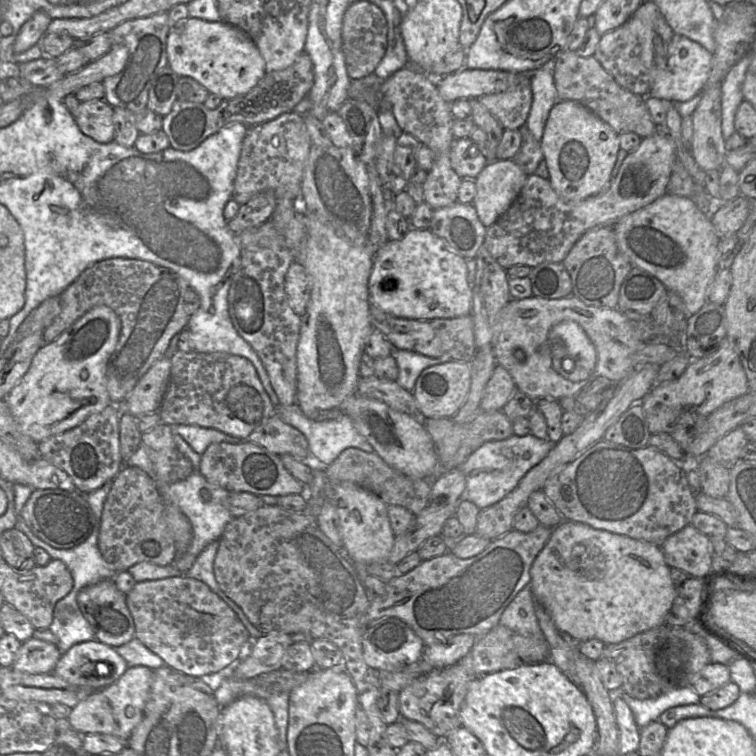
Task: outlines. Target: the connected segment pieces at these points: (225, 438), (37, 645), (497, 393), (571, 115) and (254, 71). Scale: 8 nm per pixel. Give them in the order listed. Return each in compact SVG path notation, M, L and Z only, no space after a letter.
M178 424L172 426L172 429L177 434L180 434L191 448L200 455L213 443L229 442L240 444L244 442L238 437L226 434L217 429L198 425Z
M30 638L22 643L11 667L30 674L50 674L61 655L57 645Z
M496 365L493 374L488 381L482 400L480 410L497 411L503 409L504 405L516 391L516 385L509 372L502 366Z
M558 100L550 110L540 140L549 181L565 200L578 201L602 192L612 179L612 170L620 148L619 135L584 105Z
M188 17L173 26L167 38L168 66L178 75L195 79L223 100L243 96L266 73L265 61L254 41L223 21Z

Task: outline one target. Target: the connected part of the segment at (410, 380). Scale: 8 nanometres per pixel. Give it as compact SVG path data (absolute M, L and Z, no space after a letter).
M394 350L392 355L395 358L399 368L399 374L396 382L401 387L412 393L416 380L424 369L450 360L445 357L430 358L407 350Z

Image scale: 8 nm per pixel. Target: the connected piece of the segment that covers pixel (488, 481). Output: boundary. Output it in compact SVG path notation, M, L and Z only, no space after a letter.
M530 433L525 436L513 434L504 440L484 443L460 467L466 479L462 499L473 502L480 510L494 505L509 494L524 475L547 456L555 444L548 438L540 439Z

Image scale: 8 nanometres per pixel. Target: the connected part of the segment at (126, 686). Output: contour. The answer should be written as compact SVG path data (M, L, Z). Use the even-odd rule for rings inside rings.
M128 667L115 683L95 691L72 708L68 717L71 728L81 735L109 734L127 741L142 720L152 678L153 670L148 667Z

